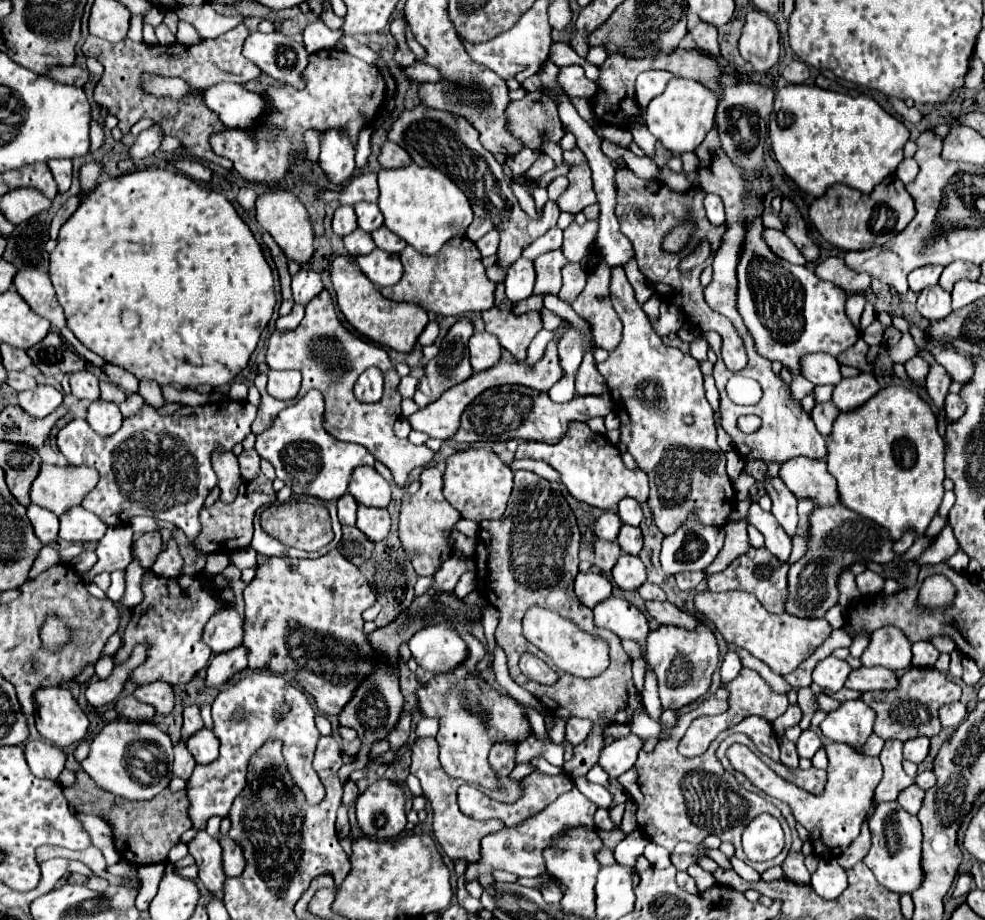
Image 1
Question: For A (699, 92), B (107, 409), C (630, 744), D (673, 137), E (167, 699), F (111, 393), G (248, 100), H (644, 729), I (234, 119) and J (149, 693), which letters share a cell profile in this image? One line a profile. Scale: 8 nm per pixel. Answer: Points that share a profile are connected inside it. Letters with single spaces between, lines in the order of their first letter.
A D
B
C
E J
F
G I
H

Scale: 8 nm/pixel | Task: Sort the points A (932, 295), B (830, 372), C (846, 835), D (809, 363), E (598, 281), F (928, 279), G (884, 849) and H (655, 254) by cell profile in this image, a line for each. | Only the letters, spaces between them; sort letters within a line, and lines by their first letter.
A
B D
C
E
F
G
H

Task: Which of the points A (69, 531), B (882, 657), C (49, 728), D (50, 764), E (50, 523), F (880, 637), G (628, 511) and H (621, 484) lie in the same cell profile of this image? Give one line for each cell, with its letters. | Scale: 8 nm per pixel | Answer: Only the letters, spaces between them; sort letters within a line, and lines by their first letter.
A
B F
C
D
E
G
H

